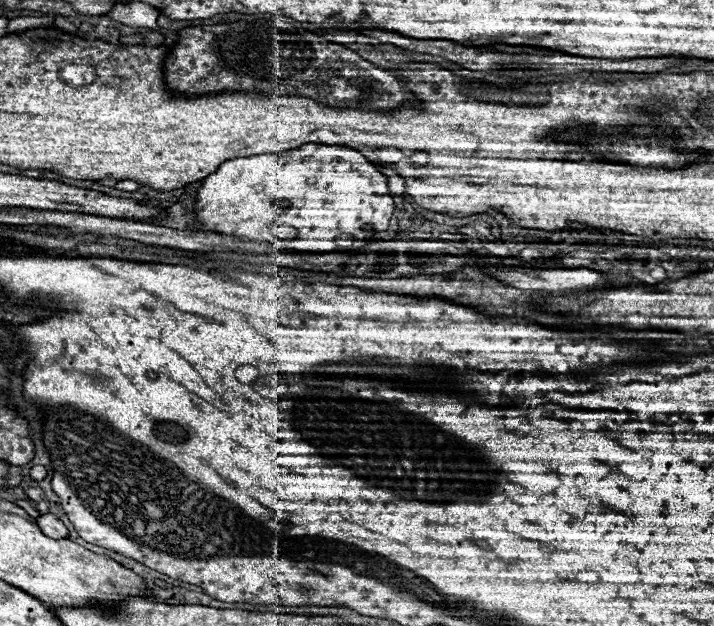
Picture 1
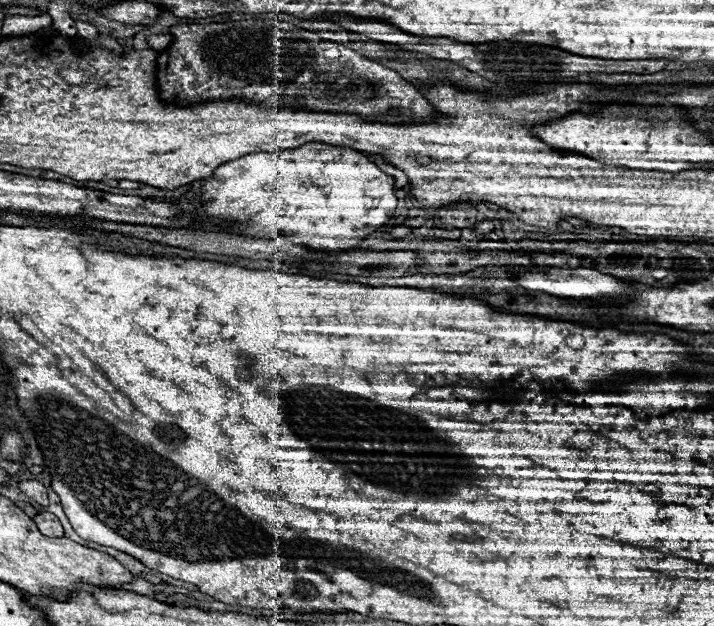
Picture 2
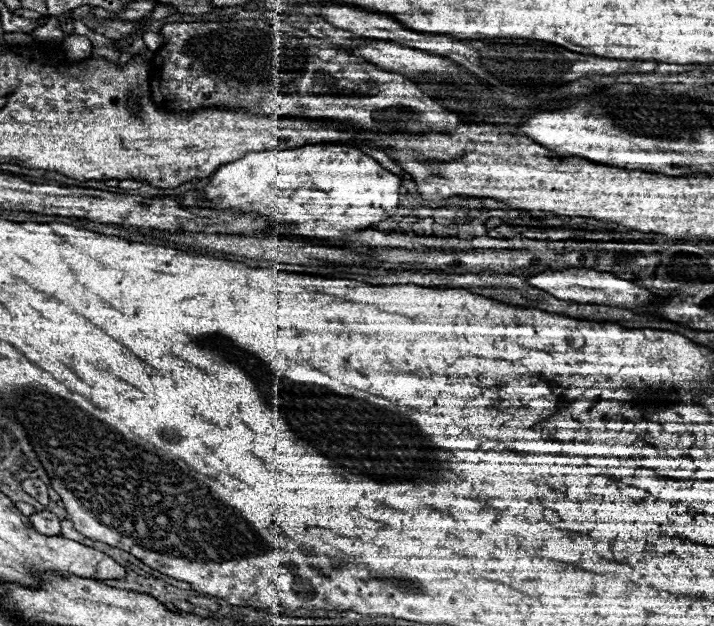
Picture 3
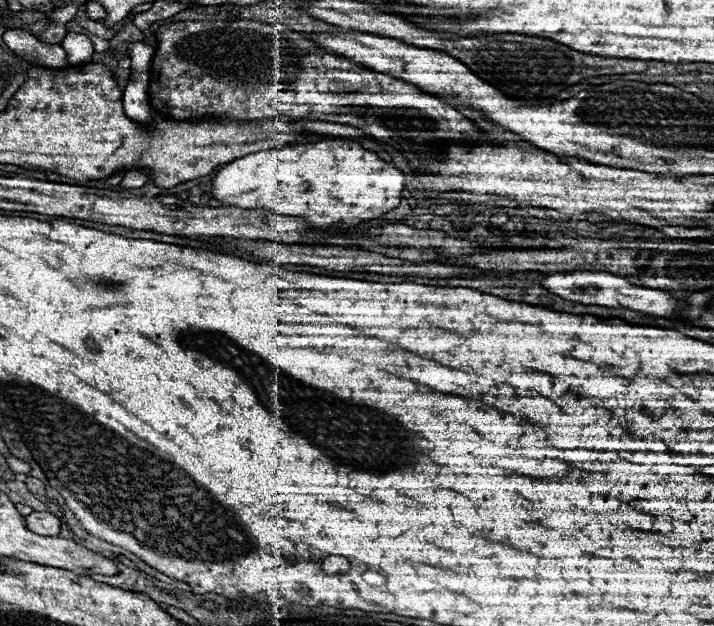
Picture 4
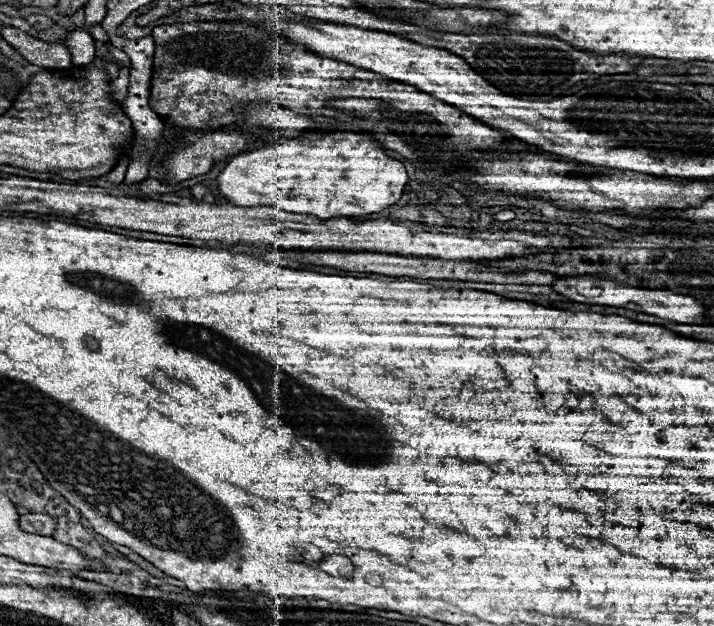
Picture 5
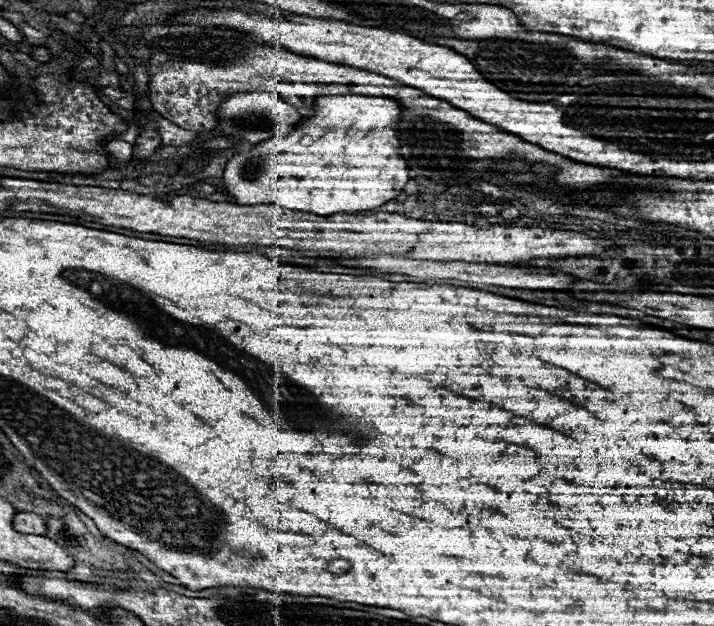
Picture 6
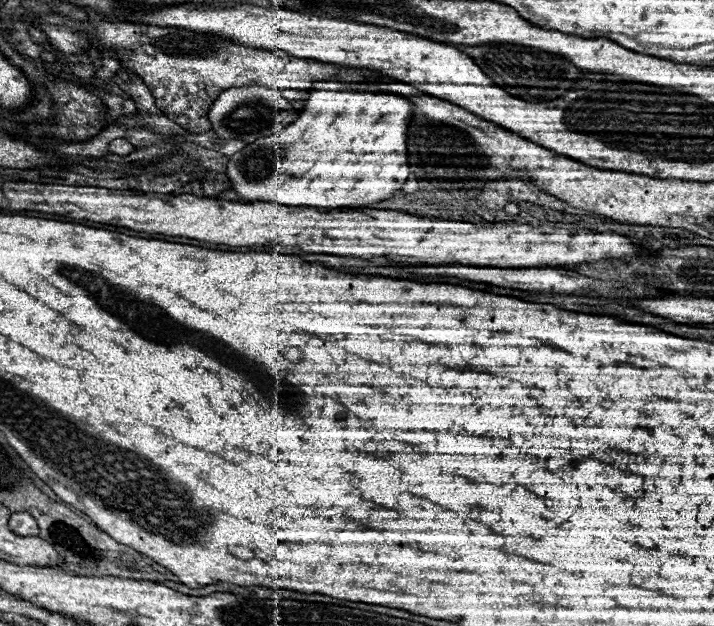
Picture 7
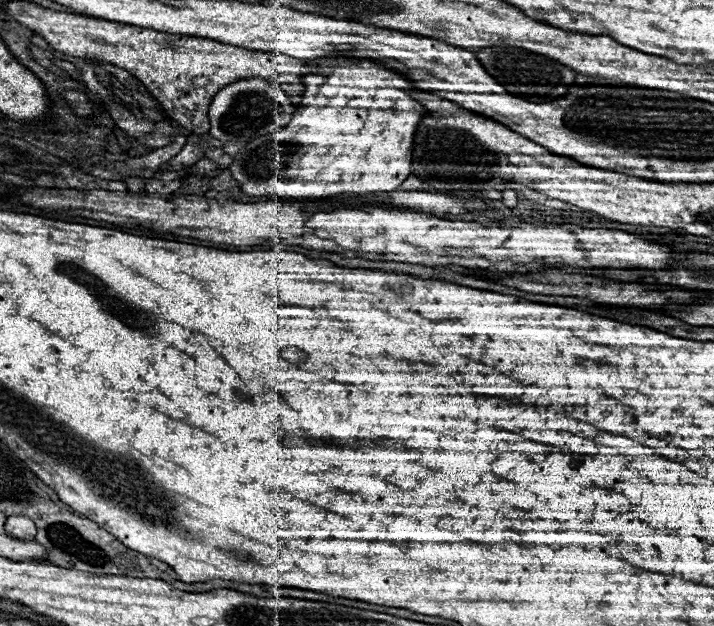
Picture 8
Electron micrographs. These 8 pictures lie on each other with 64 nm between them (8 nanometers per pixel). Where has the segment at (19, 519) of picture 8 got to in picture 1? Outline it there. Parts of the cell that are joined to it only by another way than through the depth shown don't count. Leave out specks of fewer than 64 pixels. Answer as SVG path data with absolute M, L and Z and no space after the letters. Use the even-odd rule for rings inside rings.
M42 514L36 518L40 530L44 534L48 534L50 538L68 538L68 530L62 524L62 520L58 520L54 514Z

